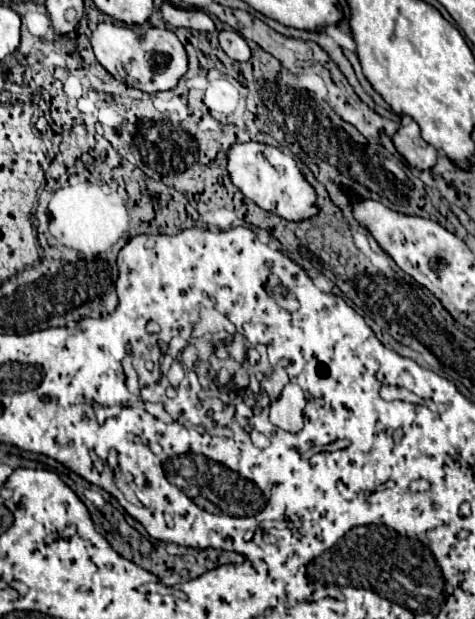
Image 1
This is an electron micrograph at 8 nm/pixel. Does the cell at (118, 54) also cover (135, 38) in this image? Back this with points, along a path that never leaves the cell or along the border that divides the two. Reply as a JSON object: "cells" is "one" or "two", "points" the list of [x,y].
{"cells":"one","points":[[122,41]]}

